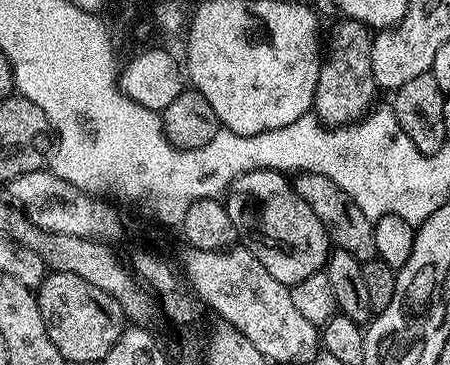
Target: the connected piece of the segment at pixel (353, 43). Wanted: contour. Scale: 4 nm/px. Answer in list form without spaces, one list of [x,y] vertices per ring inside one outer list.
[[[343,18],[340,21],[332,26],[331,37],[325,40],[313,105],[314,115],[327,126],[356,123],[364,119],[376,103],[377,85],[371,61],[372,29],[357,20]]]

